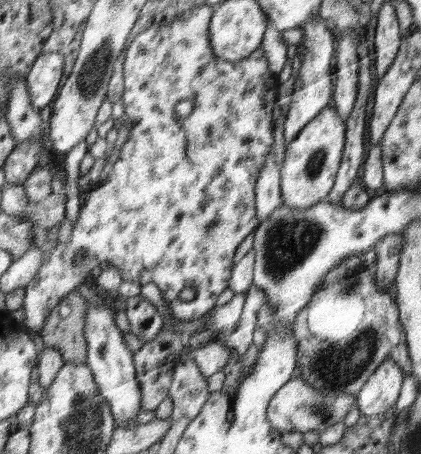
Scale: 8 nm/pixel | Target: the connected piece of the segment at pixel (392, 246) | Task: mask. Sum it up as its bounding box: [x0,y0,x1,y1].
[375,234,403,291]

